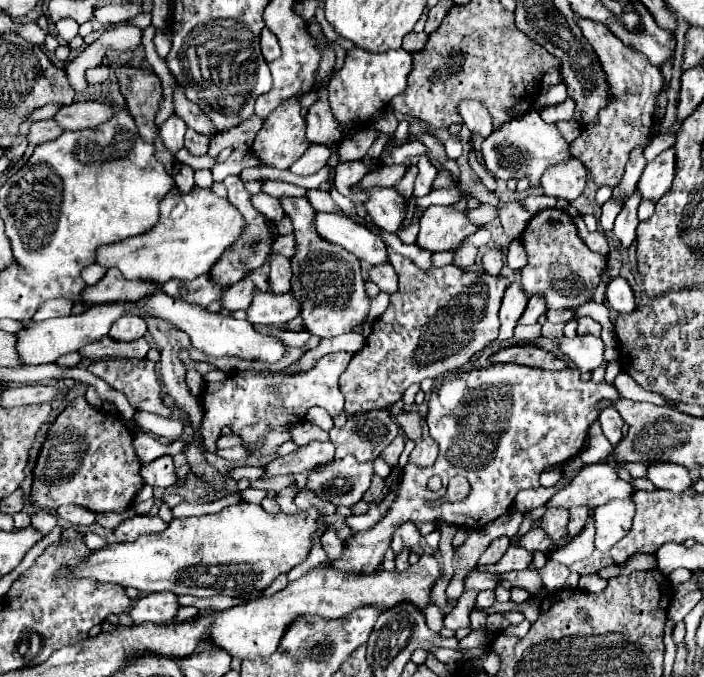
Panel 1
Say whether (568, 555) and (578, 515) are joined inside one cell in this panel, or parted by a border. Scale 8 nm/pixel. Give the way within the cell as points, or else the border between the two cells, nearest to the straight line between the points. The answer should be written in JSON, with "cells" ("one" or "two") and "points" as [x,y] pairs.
{"cells":"two","points":[[570,538],[574,538],[574,536],[577,536],[582,531],[582,528],[584,528],[584,526],[586,525],[589,509]]}

